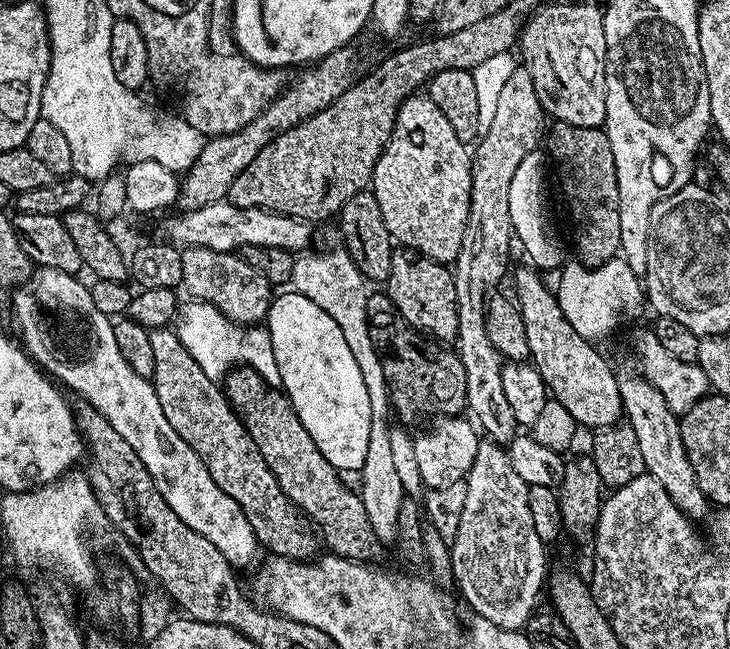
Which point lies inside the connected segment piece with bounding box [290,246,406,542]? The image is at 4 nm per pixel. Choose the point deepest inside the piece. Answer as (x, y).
(331, 279)

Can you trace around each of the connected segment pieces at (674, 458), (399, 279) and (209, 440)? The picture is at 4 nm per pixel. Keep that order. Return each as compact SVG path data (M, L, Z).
M639 374L621 375L618 390L626 423L638 437L638 447L642 449L642 462L647 475L662 482L666 494L670 494L674 506L678 506L680 512L689 520L699 522L707 514L708 508L710 509L710 502L696 484L694 466L690 466L690 458L686 458L686 446L682 446L680 417L674 414L674 410L670 410L670 406L666 406L666 398L662 398L660 391Z
M396 250L386 281L388 297L394 302L400 317L418 332L431 334L437 341L452 342L458 334L458 302L455 296L453 269L439 264L420 252Z
M171 327L153 328L150 331L150 351L154 354L154 374L150 377L154 390L158 394L158 402L162 406L162 414L166 414L170 426L178 433L178 438L202 458L206 470L210 470L210 478L242 506L242 514L246 514L246 522L250 522L250 530L254 530L257 545L261 549L269 548L269 553L284 556L287 560L307 560L321 551L322 540L311 520L301 512L300 507L284 493L282 486L278 486L278 478L266 466L258 446L254 446L254 438L244 428L244 421L240 419L235 408L228 402L228 397L222 391L221 385L212 380L198 362L194 362L194 354L182 346Z

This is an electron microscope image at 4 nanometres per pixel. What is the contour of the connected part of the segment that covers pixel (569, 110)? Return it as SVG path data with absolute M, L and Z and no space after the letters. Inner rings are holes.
M545 3L528 17L518 41L538 100L553 121L600 128L606 118L606 30L604 13L592 4Z

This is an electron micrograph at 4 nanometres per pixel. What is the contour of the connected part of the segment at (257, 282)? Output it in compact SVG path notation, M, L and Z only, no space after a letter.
M184 248L182 251L182 278L184 279L184 283L182 285L183 291L188 291L189 293L187 295L191 297L191 299L204 300L208 304L213 304L227 320L231 320L233 324L241 326L256 324L259 320L261 323L261 321L263 321L268 315L269 303L274 296L274 285L272 285L265 276L258 274L258 270L254 270L254 266L250 266L247 262L245 262L243 255L237 254L236 252L219 252L218 250L210 250L209 248Z

